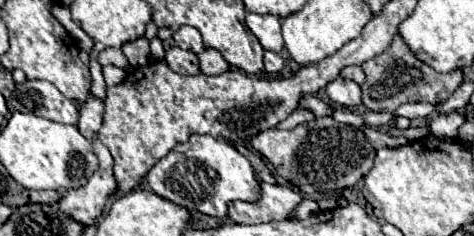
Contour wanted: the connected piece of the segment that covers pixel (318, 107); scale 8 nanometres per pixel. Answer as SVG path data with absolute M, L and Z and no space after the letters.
M308 94L308 96L304 96L304 98L300 100L300 106L302 106L302 108L312 110L316 118L332 116L332 108L330 108L330 104L326 104L324 100L320 100L320 98L316 98L316 96L310 96L310 94Z

